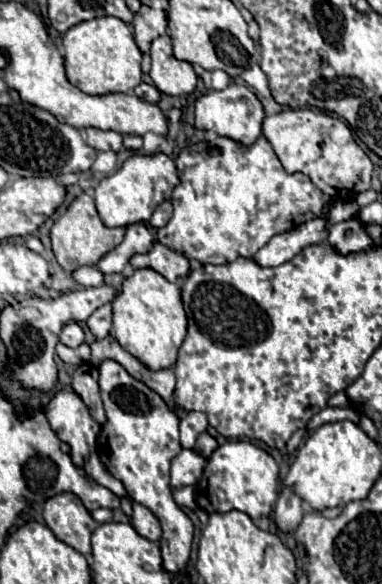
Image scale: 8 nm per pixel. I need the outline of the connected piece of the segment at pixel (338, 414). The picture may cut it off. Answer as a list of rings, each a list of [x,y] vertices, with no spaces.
[[[326,407],[326,409],[322,409],[320,413],[316,413],[316,415],[308,421],[306,429],[308,429],[308,431],[314,431],[314,429],[318,429],[318,427],[324,425],[324,423],[342,421],[342,419],[350,419],[350,421],[358,423],[358,421],[360,421],[360,415],[356,413],[354,407]]]

